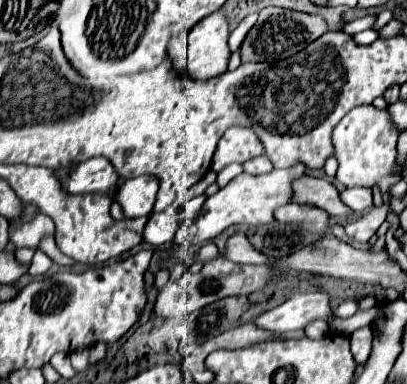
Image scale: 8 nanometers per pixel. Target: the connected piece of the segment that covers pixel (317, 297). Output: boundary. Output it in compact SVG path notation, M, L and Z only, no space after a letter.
M324 292L294 294L284 304L254 318L254 326L274 334L302 330L312 320L330 320L330 302Z

